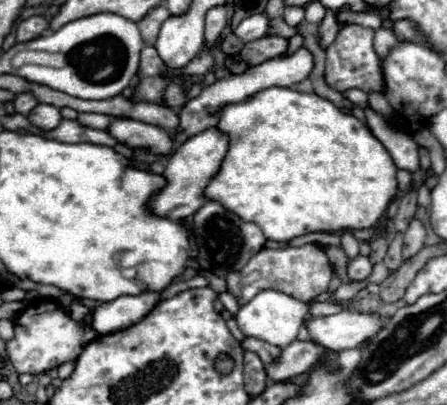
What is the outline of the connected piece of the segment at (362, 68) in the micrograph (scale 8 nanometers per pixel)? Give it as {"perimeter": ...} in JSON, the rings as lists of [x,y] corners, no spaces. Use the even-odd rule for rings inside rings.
{"perimeter":[[[344,25],[340,29],[336,41],[326,49],[326,83],[338,91],[348,89],[362,89],[364,93],[384,91],[382,67],[374,51],[374,29],[358,25]]]}

